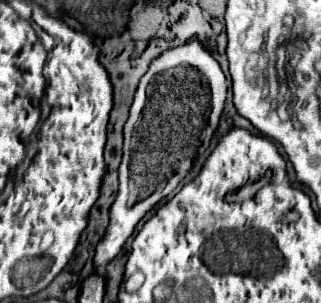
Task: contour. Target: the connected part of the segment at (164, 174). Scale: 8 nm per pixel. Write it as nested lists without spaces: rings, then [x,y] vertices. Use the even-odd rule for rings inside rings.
[[[197,41],[169,49],[153,61],[145,77],[141,77],[129,121],[125,123],[119,193],[111,207],[107,233],[95,249],[95,269],[105,267],[121,251],[141,217],[167,197],[191,171],[195,157],[207,151],[223,111],[225,95],[227,83],[221,67]]]

